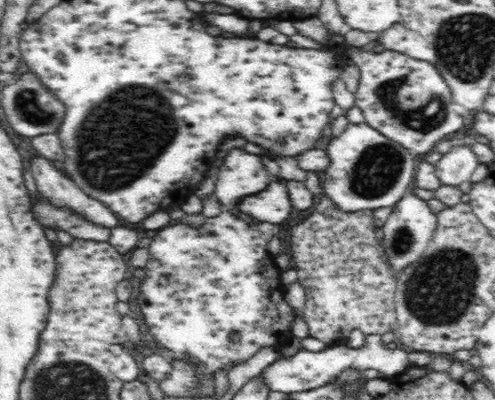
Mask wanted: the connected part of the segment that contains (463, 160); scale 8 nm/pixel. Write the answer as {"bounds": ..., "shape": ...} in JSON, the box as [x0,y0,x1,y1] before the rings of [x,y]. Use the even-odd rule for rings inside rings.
{"bounds":[435,146,479,187],"shape":[[[453,146],[451,151],[437,161],[435,176],[441,186],[458,187],[461,183],[470,181],[473,172],[479,165],[477,156],[471,147]]]}

